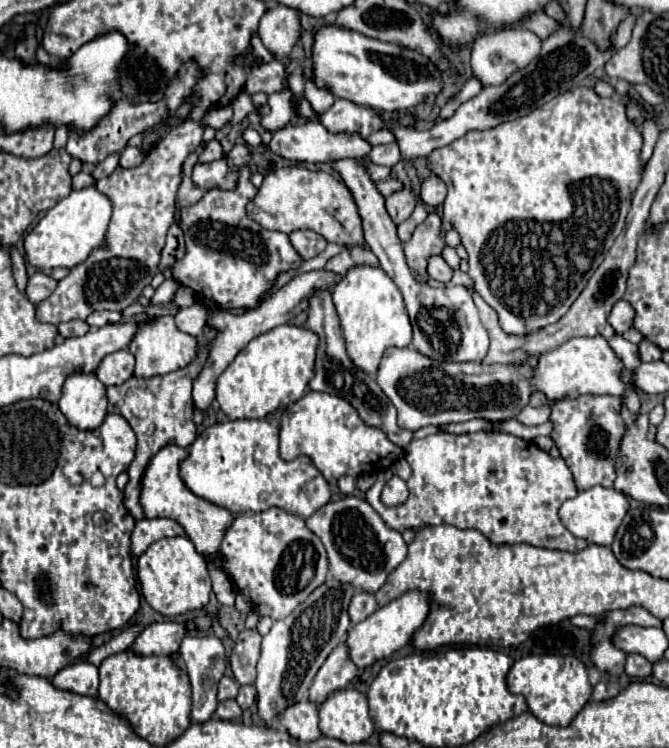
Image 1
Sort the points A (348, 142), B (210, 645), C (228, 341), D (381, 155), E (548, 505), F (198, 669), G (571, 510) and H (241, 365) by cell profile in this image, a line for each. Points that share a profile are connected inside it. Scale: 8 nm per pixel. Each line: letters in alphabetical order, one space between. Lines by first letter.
A
B F
C
D
E
G
H

